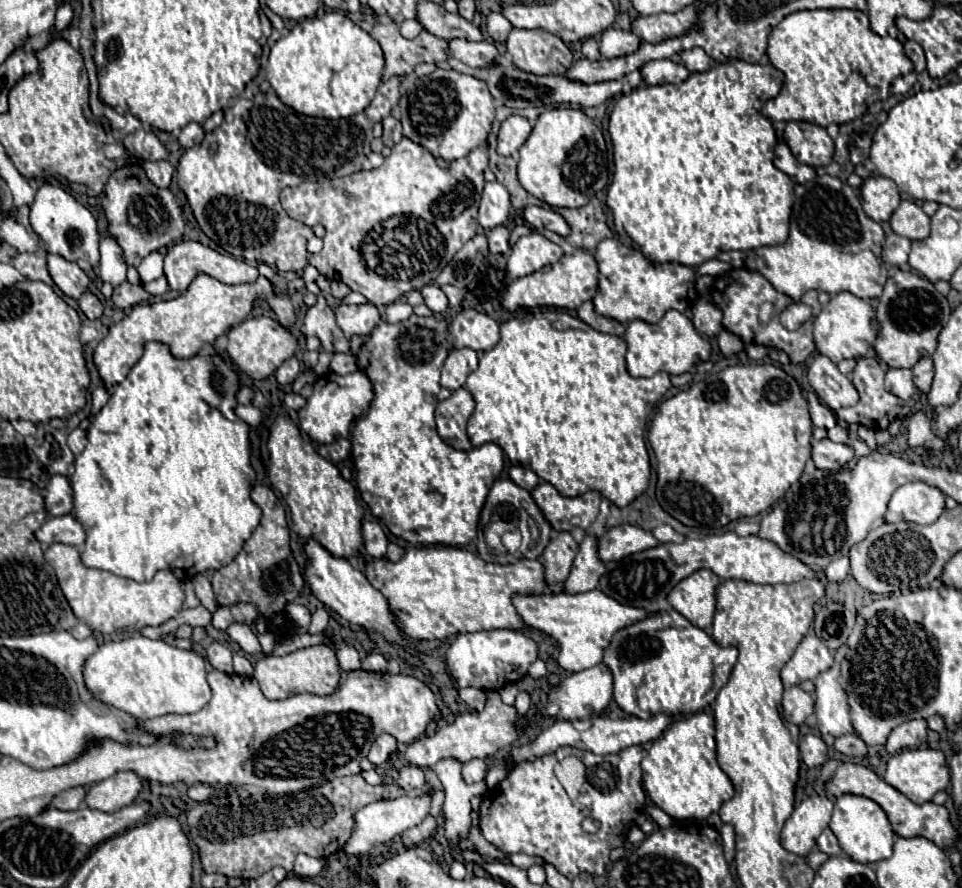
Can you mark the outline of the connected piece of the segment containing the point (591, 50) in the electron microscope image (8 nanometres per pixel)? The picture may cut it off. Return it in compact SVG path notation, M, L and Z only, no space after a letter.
M589 39L589 41L583 41L583 55L589 59L589 61L599 61L601 59L601 51L599 51L599 43L595 39Z

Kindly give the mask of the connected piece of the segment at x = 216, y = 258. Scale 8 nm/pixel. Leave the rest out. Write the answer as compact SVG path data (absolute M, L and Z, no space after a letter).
M179 241L177 245L173 245L167 255L165 255L165 277L169 281L169 289L171 291L179 291L183 293L191 281L197 277L197 275L209 275L225 285L241 285L241 283L255 283L257 277L259 277L259 271L257 267L251 267L247 265L245 261L241 259L235 259L235 257L229 257L229 255L221 255L217 251L213 251L211 247L205 247L197 241Z

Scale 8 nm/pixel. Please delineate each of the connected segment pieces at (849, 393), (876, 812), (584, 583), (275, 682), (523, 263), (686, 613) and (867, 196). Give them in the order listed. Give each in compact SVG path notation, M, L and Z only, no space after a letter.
M823 355L813 357L809 365L809 383L819 395L819 399L829 407L829 409L841 409L849 405L859 403L859 393L851 379L843 375L833 361L829 361Z
M841 795L835 801L833 817L829 823L831 831L839 839L841 849L857 863L877 863L893 855L893 829L885 811L871 799L859 795Z
M587 535L579 545L579 553L573 561L571 573L563 583L565 593L575 595L575 593L595 589L603 571L605 571L605 565L597 559L597 539L593 535Z
M315 645L297 649L289 655L277 657L267 655L257 661L255 675L253 675L261 691L267 699L287 699L297 693L315 693L315 695L331 695L339 685L339 669L337 669L337 657L335 651L327 645Z
M529 233L513 245L511 257L507 261L507 271L513 279L517 279L539 271L545 265L553 265L561 257L563 249L559 245L551 243L541 233Z
M699 569L693 575L679 581L667 595L667 601L695 627L707 629L715 615L717 585L719 585L719 577L713 571Z
M873 175L863 181L861 185L861 199L863 199L863 209L865 213L881 223L891 217L891 213L899 205L899 189L893 181L881 175Z

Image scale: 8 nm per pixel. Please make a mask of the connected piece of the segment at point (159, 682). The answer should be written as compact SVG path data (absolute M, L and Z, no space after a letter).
M143 635L103 643L83 667L89 693L105 705L129 713L137 721L171 713L189 715L203 709L211 699L211 689L205 681L205 675L205 661L195 651L185 651Z

